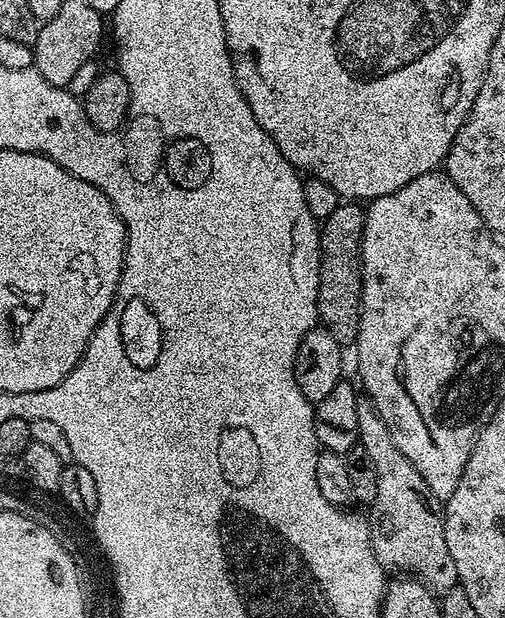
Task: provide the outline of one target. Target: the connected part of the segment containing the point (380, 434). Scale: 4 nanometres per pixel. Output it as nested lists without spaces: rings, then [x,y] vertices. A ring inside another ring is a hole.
[[[366,397],[357,401],[357,429],[358,446],[369,453],[377,468],[377,497],[369,505],[369,522],[373,553],[384,572],[414,577],[436,593],[459,586],[457,565],[449,553],[449,545],[445,545],[444,504],[431,492],[429,485],[425,485],[425,477],[413,469],[409,457],[393,445],[389,427]]]

